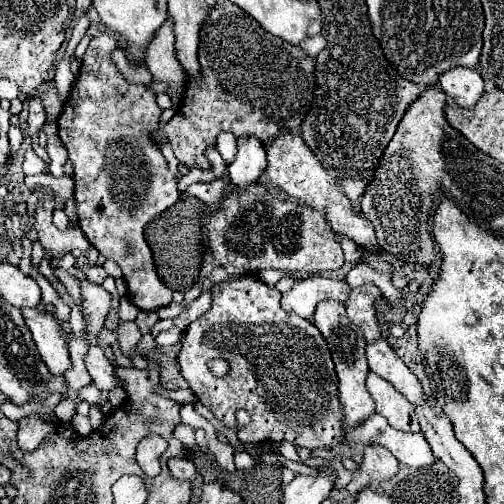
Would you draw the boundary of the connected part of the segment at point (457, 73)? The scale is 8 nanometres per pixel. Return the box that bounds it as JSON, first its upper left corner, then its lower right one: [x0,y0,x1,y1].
[439,68,483,108]

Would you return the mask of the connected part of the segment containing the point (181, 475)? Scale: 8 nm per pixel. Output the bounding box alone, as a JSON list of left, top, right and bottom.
[169,458,197,480]

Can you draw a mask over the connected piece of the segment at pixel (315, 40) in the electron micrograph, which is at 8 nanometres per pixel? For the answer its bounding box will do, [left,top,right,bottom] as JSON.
[299,34,325,56]

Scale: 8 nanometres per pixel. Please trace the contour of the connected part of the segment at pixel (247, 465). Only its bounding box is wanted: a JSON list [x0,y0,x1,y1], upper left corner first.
[235,450,255,472]

